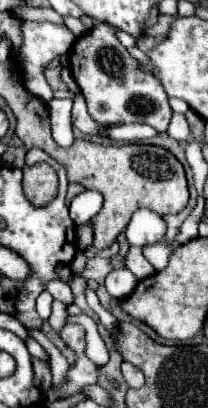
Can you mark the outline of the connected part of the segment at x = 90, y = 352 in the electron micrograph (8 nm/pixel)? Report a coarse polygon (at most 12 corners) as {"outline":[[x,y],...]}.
{"outline":[[86,315],[72,317],[72,325],[84,327],[86,355],[98,367],[108,363],[108,349],[96,323]]}

